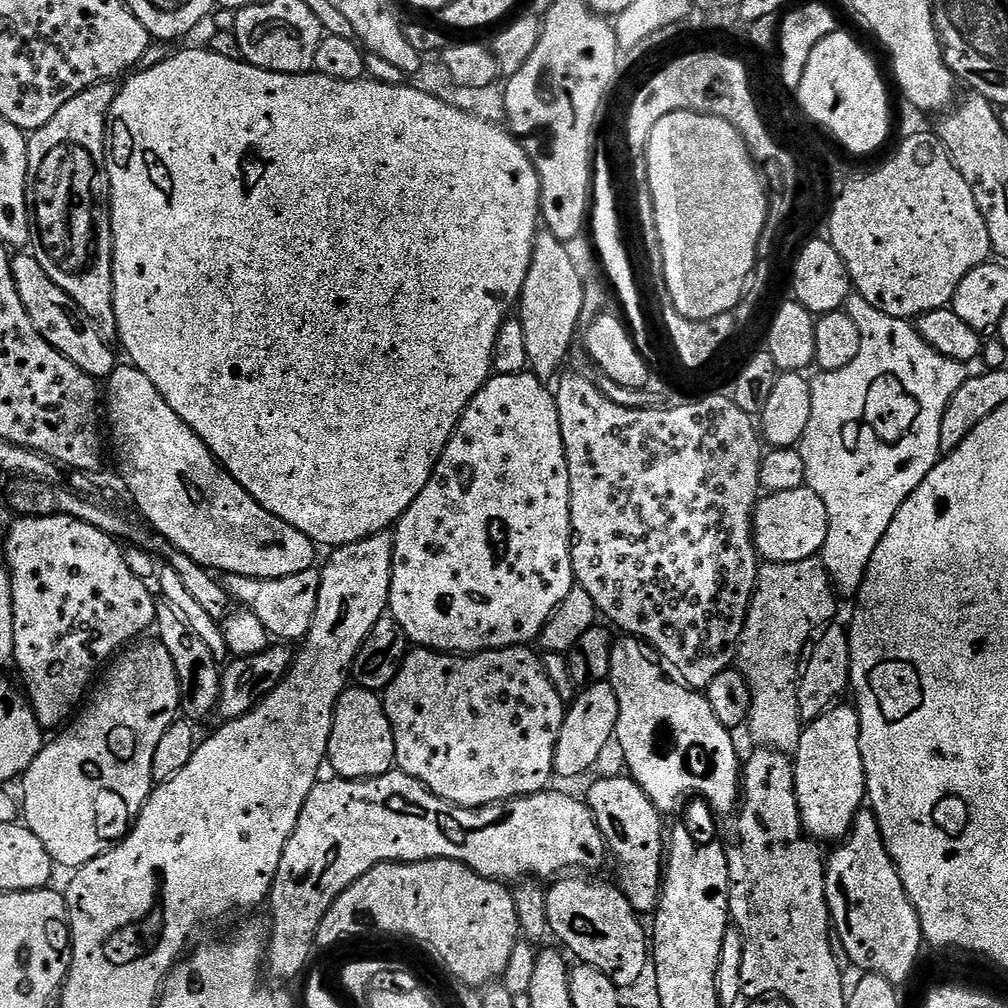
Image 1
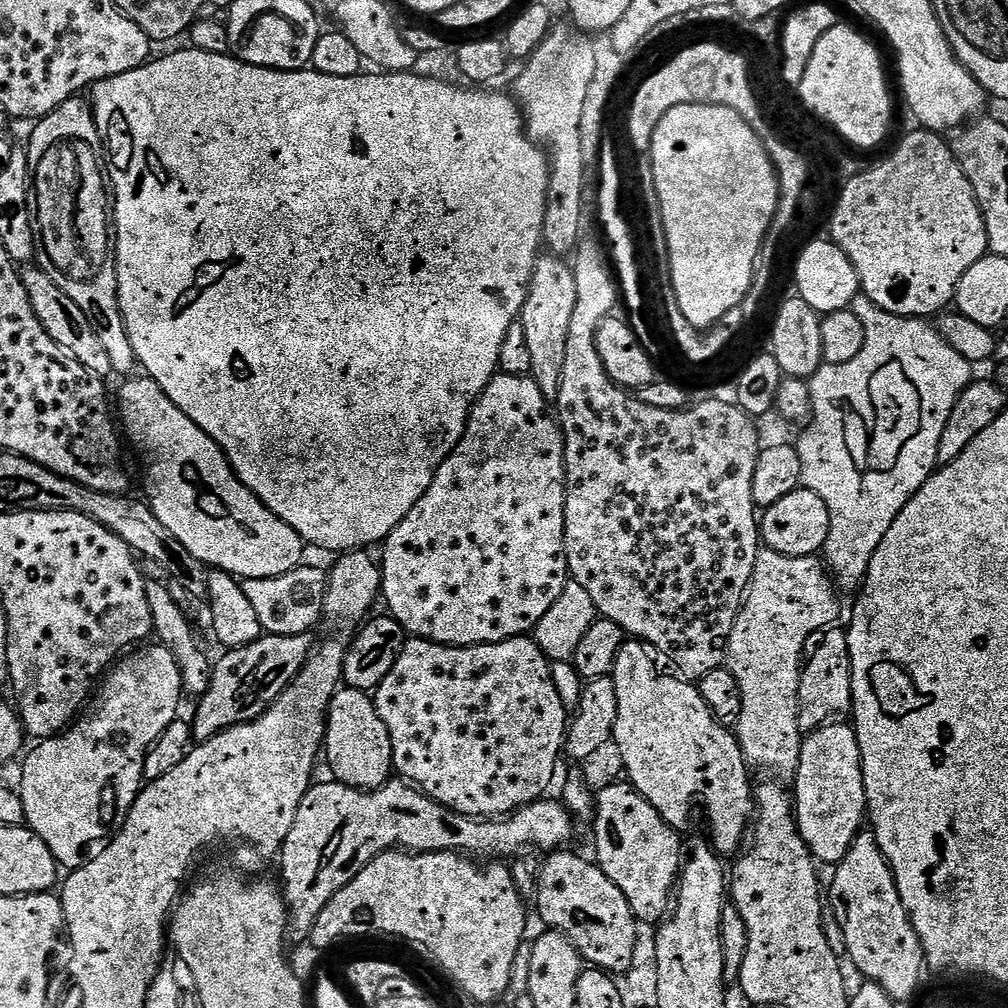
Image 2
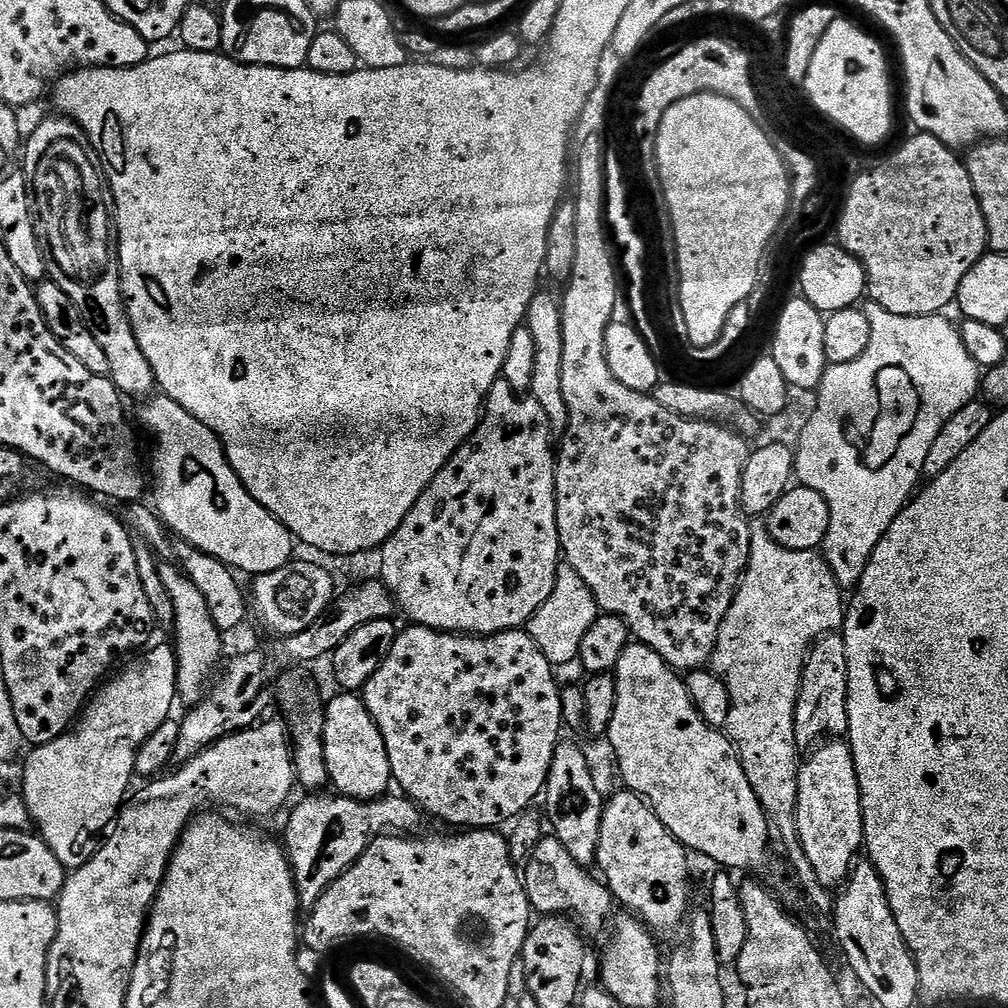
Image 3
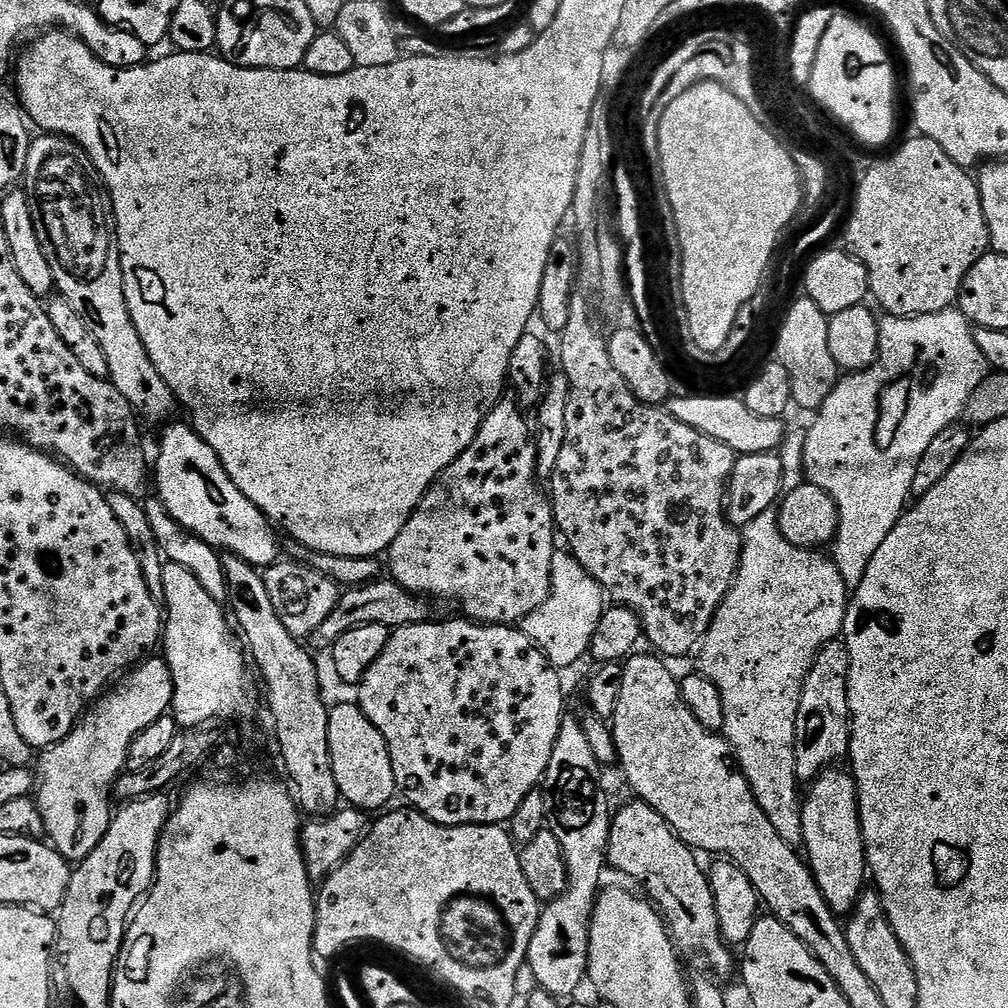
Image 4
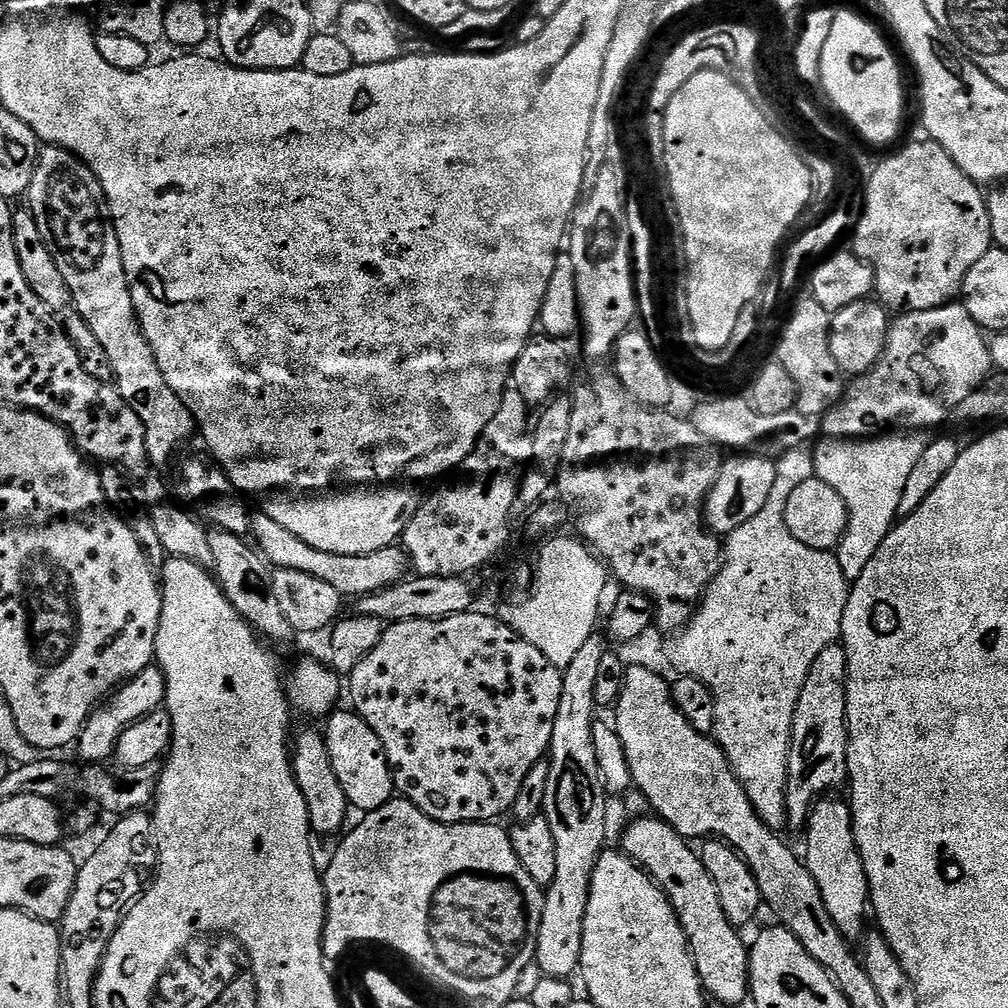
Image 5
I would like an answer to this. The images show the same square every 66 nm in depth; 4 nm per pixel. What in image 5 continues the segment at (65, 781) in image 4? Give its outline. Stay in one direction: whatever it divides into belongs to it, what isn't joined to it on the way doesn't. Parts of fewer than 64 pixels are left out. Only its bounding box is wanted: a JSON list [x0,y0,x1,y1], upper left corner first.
[78,666,166,762]

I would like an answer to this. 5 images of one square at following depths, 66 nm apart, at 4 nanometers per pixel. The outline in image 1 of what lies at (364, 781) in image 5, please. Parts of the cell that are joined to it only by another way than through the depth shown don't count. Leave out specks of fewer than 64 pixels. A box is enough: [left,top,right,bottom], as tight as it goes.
[327,686,396,780]

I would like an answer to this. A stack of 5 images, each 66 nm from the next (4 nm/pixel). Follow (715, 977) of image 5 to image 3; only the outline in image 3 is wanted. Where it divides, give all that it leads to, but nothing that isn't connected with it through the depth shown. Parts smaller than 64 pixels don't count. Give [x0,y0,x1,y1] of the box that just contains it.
[595,790,692,937]

